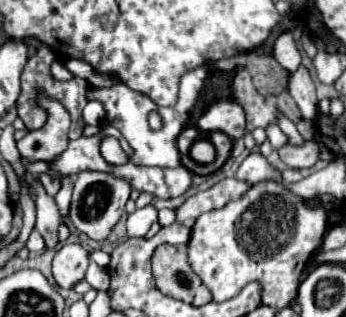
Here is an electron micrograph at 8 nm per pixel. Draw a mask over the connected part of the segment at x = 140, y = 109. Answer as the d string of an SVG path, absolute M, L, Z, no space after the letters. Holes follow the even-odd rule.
M201 66L201 68L195 68L191 72L187 72L183 78L181 78L181 86L179 86L179 98L173 106L157 106L151 98L147 98L145 94L135 92L131 90L125 84L119 82L111 88L89 88L87 90L87 98L89 100L99 100L103 106L105 106L105 112L107 112L107 124L115 126L123 136L125 140L131 144L131 148L135 150L133 154L133 164L141 164L141 166L159 166L159 168L177 168L181 166L181 160L179 160L179 152L177 152L177 136L179 132L183 130L187 118L189 118L189 112L191 108L195 106L197 102L197 96L199 96L199 90L203 88L203 80L207 76L209 68L207 66ZM158 110L158 113L163 118L163 128L161 130L151 130L148 124L149 112Z

